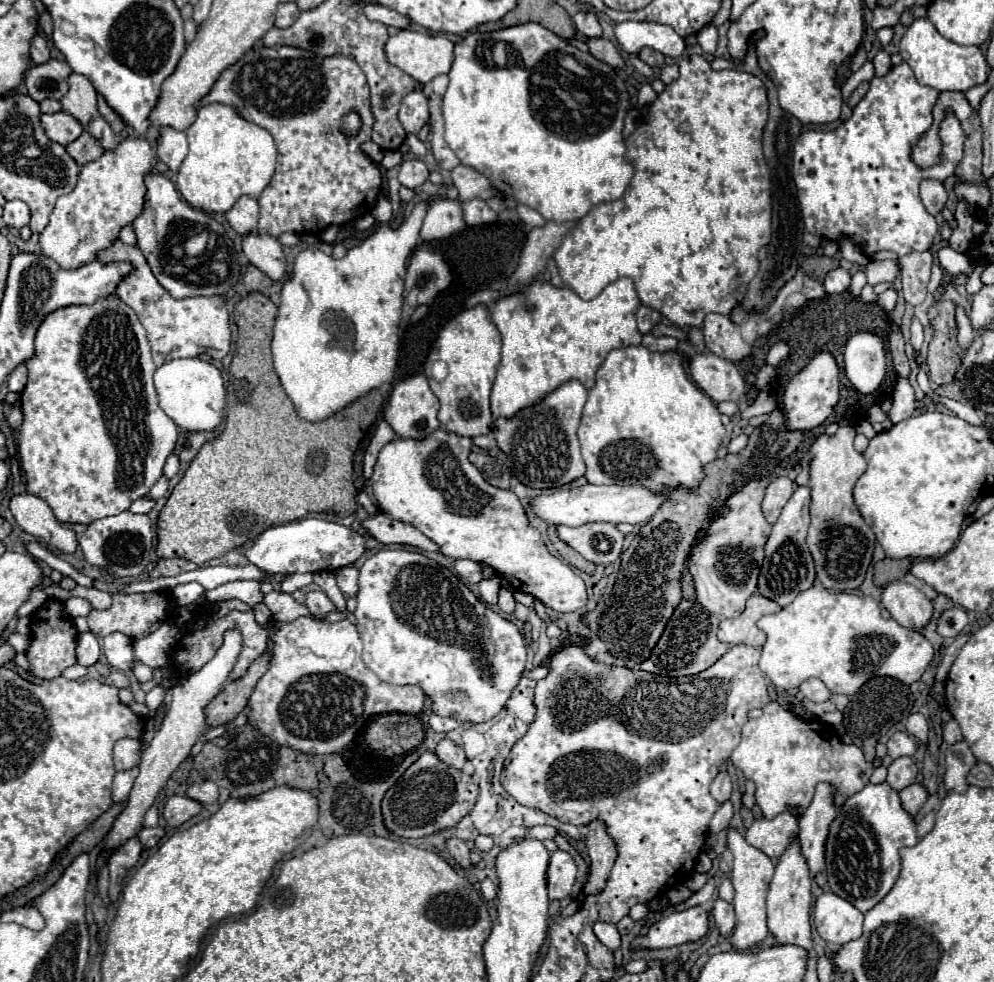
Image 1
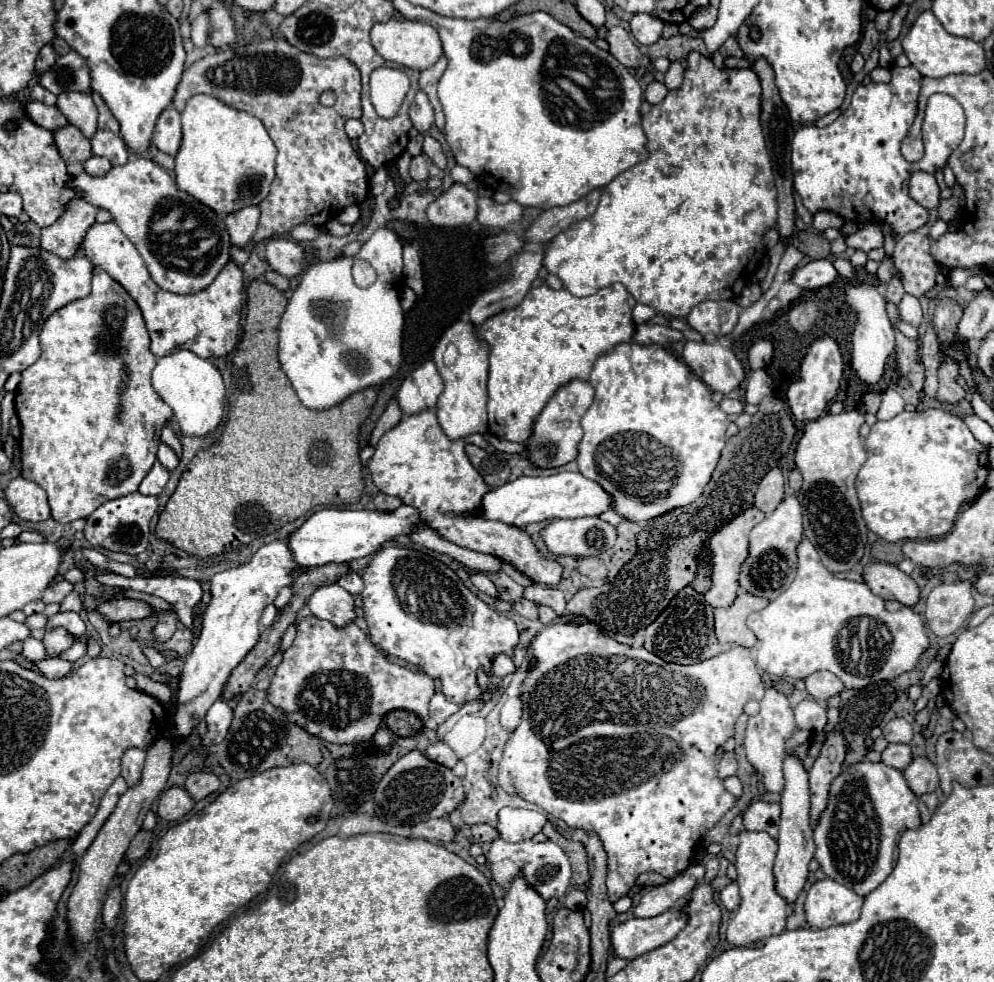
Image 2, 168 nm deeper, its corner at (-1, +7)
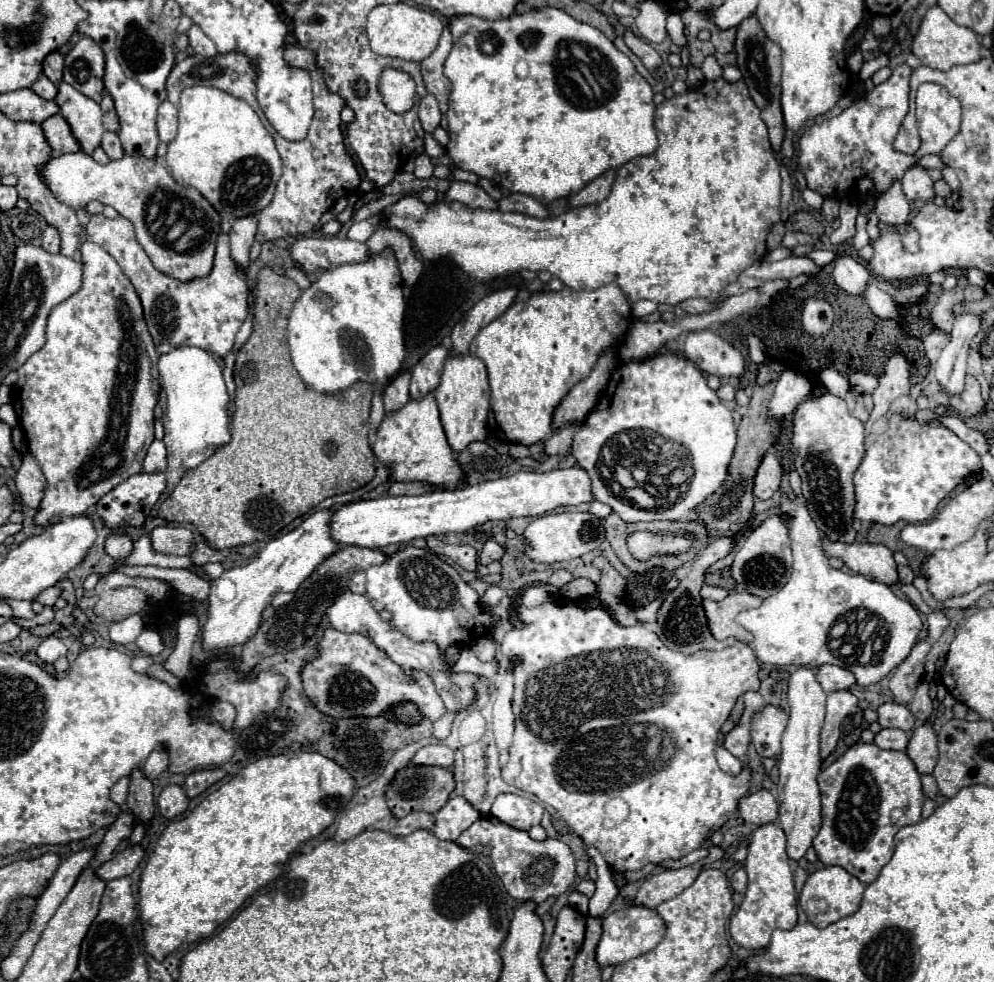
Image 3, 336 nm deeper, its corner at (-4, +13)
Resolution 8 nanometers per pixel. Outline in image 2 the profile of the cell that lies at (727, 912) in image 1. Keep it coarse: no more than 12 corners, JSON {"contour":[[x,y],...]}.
{"contour":[[729,883],[721,893],[721,905],[727,911],[739,907],[739,887]]}

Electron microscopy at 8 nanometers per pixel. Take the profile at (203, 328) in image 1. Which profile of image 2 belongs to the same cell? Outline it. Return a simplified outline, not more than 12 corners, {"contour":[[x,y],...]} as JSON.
{"contour":[[113,221],[83,249],[135,299],[151,353],[209,359],[235,349],[243,273],[233,261],[207,289],[163,291]]}

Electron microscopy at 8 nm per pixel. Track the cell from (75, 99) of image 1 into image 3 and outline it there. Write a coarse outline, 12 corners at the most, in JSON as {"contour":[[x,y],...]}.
{"contour":[[68,83],[54,101],[86,155],[104,133],[100,105]]}

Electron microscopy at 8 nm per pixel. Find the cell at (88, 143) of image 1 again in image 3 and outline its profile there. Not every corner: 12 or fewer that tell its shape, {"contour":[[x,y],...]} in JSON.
{"contour":[[58,113],[42,123],[52,155],[80,151],[66,119]]}

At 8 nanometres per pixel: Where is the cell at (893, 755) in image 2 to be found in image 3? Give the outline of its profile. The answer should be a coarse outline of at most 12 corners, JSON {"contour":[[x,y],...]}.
{"contour":[[882,729],[874,735],[880,749],[906,751],[902,729]]}

